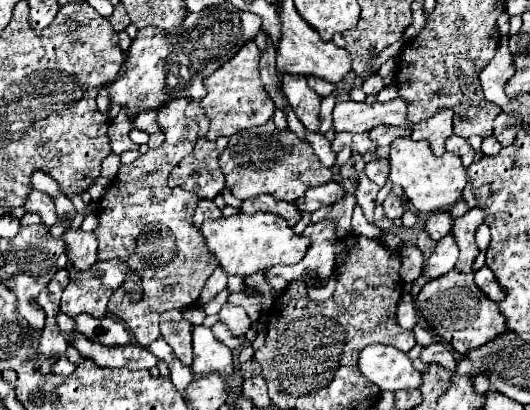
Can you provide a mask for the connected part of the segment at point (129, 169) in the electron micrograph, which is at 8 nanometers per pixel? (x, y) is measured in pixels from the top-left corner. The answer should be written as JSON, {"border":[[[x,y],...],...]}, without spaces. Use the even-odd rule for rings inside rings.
{"border":[[[172,99],[172,101],[166,101],[158,109],[156,119],[158,119],[160,131],[164,131],[166,141],[158,149],[146,151],[136,161],[132,161],[130,165],[120,167],[116,181],[108,187],[106,195],[100,199],[98,213],[96,213],[98,227],[94,229],[94,235],[98,237],[98,261],[108,261],[114,257],[120,261],[126,261],[126,265],[130,265],[132,271],[138,273],[138,277],[144,285],[144,295],[138,301],[133,301],[128,292],[118,289],[108,302],[108,310],[128,325],[128,329],[134,333],[136,341],[142,347],[148,347],[154,339],[160,337],[158,317],[168,309],[184,309],[184,307],[192,305],[198,299],[200,289],[204,287],[206,279],[212,275],[212,271],[218,265],[214,261],[212,253],[208,251],[202,233],[192,225],[192,215],[194,215],[198,197],[194,193],[184,191],[184,189],[170,189],[168,187],[170,171],[174,169],[174,165],[182,157],[186,157],[194,149],[194,143],[198,137],[196,121],[192,121],[184,115],[184,109],[188,103],[190,103],[190,99]]]}

